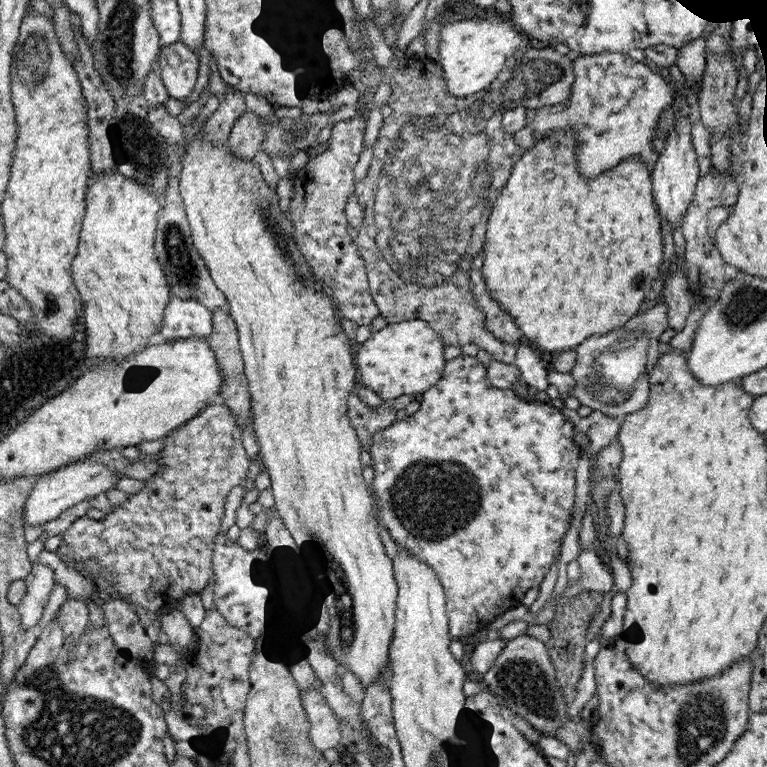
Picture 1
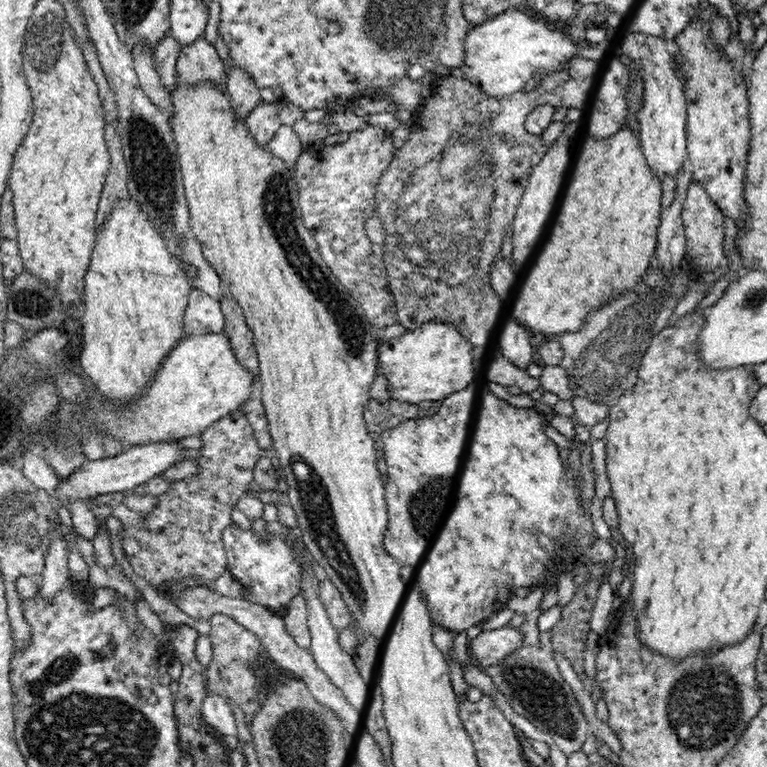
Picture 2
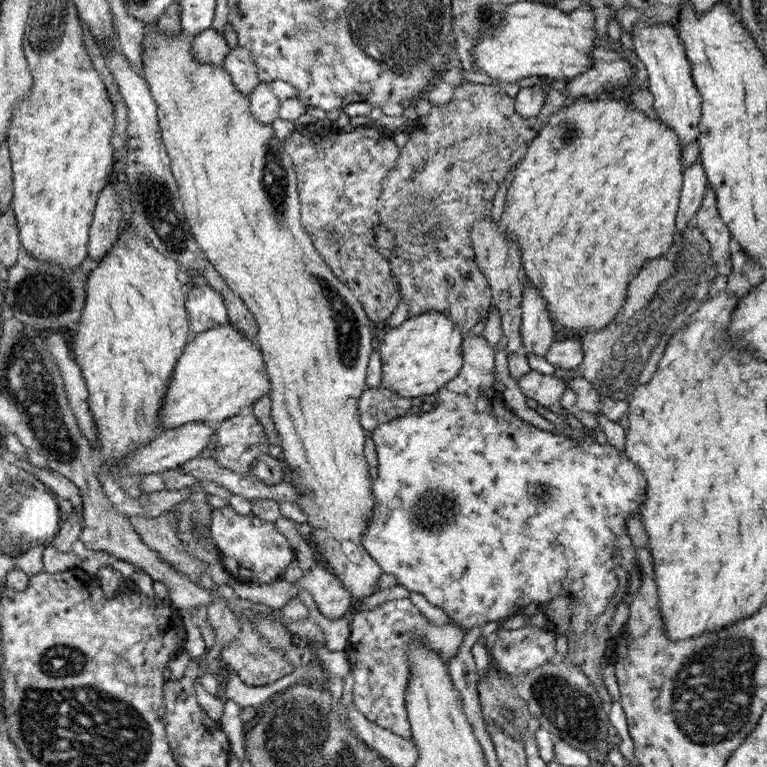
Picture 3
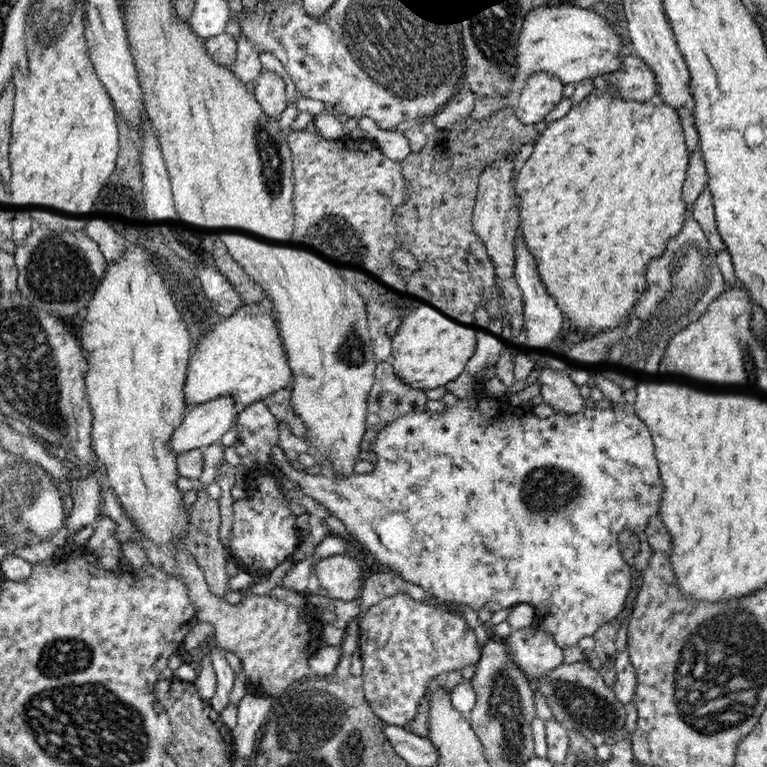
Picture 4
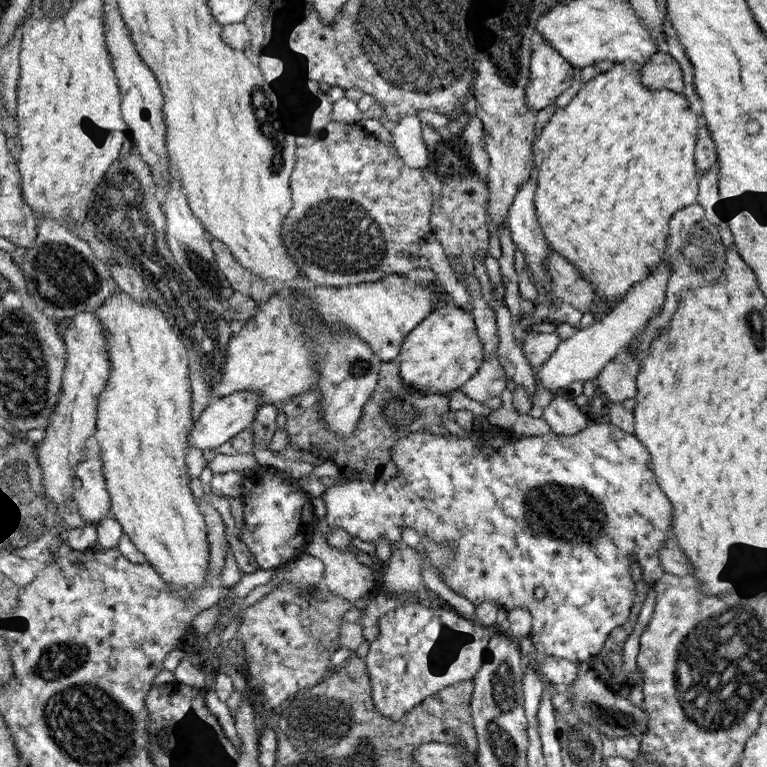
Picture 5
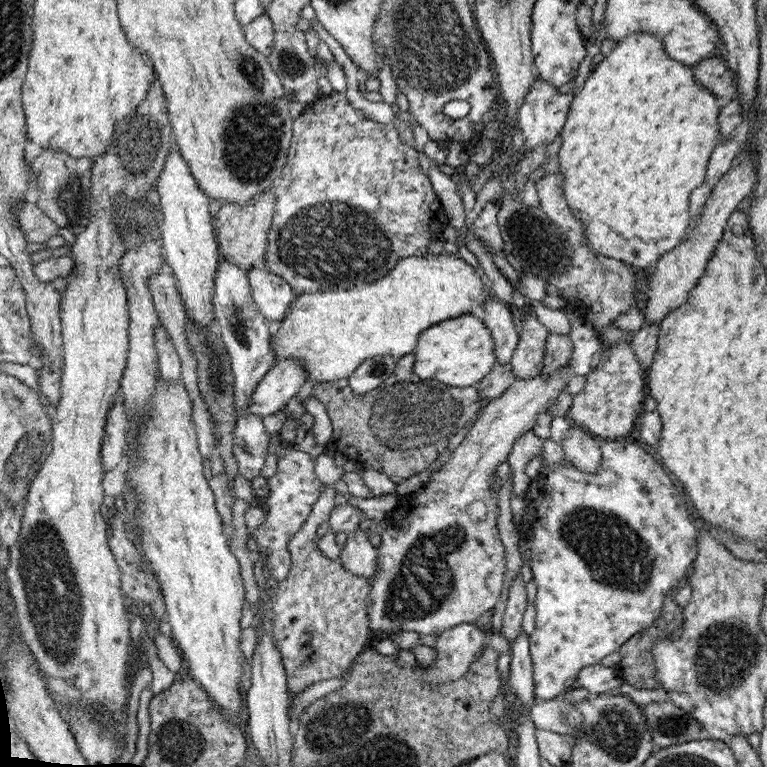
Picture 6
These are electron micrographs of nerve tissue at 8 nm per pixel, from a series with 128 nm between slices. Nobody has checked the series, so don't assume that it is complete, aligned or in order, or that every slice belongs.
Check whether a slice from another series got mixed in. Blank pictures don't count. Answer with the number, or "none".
none

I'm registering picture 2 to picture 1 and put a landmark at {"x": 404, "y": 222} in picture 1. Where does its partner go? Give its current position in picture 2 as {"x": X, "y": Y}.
{"x": 417, "y": 227}

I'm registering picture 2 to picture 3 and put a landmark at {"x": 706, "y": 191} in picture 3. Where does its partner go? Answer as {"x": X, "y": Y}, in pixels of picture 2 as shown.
{"x": 695, "y": 186}

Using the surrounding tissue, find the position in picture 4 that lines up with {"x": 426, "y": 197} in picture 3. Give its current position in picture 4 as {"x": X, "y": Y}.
{"x": 423, "y": 208}

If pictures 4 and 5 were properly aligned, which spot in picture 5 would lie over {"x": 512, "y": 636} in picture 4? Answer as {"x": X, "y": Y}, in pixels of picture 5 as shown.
{"x": 511, "y": 641}

